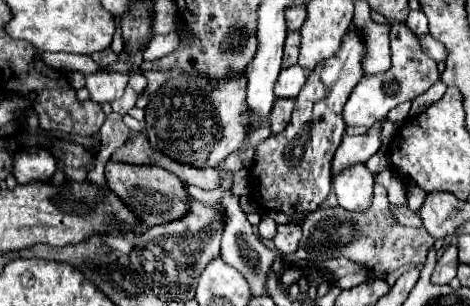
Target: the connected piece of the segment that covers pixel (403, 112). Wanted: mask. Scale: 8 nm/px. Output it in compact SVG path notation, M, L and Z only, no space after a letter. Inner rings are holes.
M407 101L399 104L396 108L392 109L387 117L392 122L403 121L409 117L409 112L411 108L411 101Z

